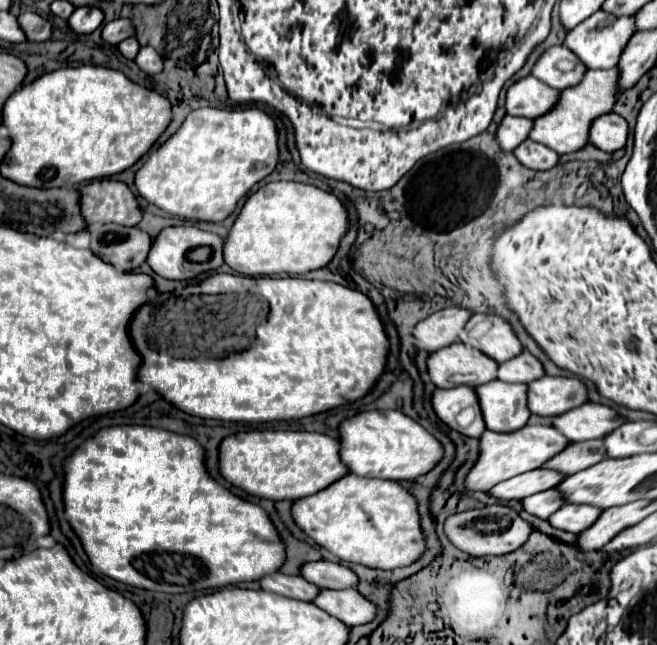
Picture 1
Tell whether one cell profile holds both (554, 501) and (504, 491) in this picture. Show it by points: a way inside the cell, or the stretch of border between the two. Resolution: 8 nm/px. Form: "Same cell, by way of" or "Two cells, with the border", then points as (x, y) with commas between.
Two cells, with the border (521, 500), (525, 497), (534, 495), (535, 493), (540, 493), (541, 491), (546, 491), (547, 489), (555, 488)

